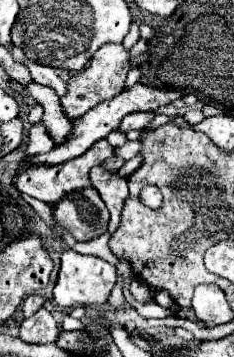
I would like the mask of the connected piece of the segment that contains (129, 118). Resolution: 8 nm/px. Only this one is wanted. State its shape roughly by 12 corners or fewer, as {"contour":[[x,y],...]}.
{"contour":[[130,113],[122,119],[120,131],[146,129],[156,113]]}

